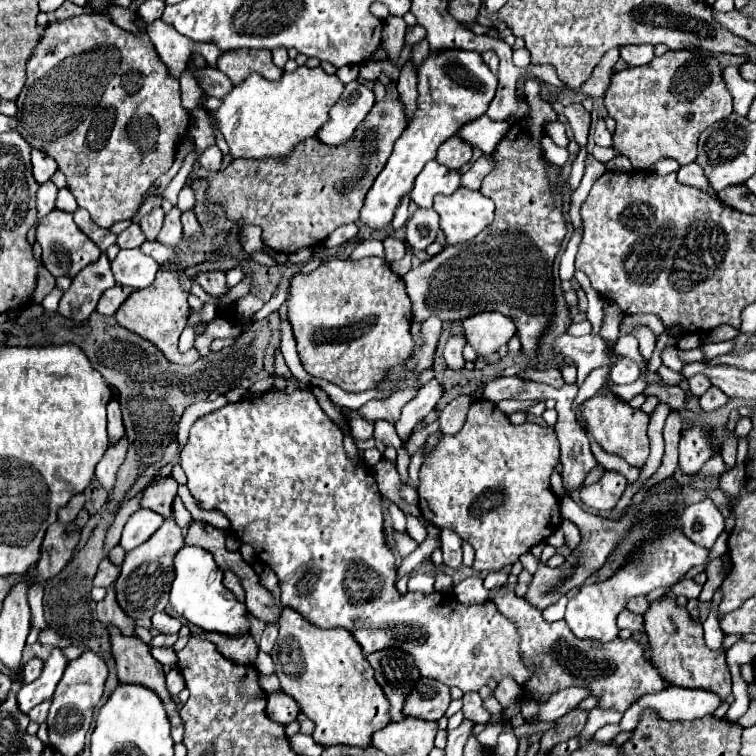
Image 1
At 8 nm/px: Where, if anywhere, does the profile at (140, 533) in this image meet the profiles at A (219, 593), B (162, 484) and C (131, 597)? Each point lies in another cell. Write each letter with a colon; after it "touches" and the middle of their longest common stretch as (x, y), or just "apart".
A: apart
B: touches (154, 511)
C: touches (148, 538)

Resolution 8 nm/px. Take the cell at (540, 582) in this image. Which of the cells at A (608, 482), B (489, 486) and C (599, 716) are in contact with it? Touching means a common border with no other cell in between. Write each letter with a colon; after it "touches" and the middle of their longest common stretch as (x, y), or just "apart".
A: touches (587, 508)
B: touches (559, 508)
C: apart

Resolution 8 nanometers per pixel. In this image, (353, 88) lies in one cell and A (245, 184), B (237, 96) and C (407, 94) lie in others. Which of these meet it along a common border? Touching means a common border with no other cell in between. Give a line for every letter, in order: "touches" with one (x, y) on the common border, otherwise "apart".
A: touches (351, 135)
B: touches (330, 108)
C: apart

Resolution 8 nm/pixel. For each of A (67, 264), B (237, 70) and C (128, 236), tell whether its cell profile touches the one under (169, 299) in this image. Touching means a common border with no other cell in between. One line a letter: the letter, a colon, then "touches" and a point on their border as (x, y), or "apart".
A: apart
B: apart
C: apart

